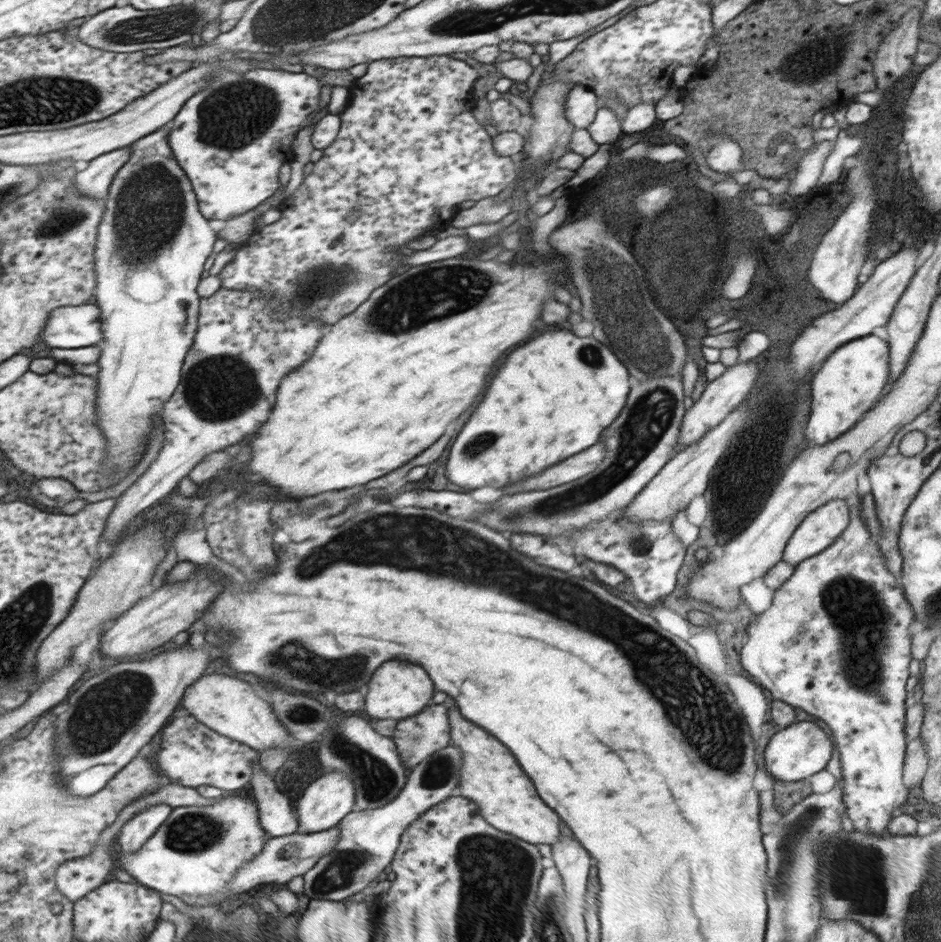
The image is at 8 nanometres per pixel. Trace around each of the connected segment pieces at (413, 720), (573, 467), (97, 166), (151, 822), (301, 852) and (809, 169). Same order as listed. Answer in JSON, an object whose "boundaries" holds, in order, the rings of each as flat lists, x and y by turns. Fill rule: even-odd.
{"boundaries":[[[446,703,429,704,422,712,398,720,392,740,406,768,414,768,452,742,448,713]],[[596,443,594,446,587,448,580,454,573,454,568,460,562,460,558,464,554,464,552,468,544,470,538,476,522,479,516,483,509,484,502,488,506,495,515,495,516,493,552,489,555,486,564,485,586,475,594,473,600,462,606,456,606,443]],[[126,146,91,160,82,170,77,171,78,192,90,198,105,200,114,177,129,160,130,153,131,148]],[[156,804,148,806,132,819,120,830,118,842,124,853,136,853,144,843,158,831,158,828,168,819,172,811,168,804]],[[338,826,322,832,314,832,314,834,295,833,287,836,270,837,266,841,262,853,238,870,236,877,228,884,226,893,232,896,232,894,250,891,261,884,287,884,293,878,306,874,318,862,319,858,330,854,336,848,338,840,340,840]],[[823,141,815,151,803,156,798,163,796,177,786,192,788,195,801,196,814,189,822,173,824,163,835,145,835,141]]]}

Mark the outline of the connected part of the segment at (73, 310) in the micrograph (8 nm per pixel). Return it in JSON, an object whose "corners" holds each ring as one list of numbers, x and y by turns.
{"corners":[[94,303,84,306,61,306,54,309,42,342,50,348,84,348,102,340,101,307]]}

